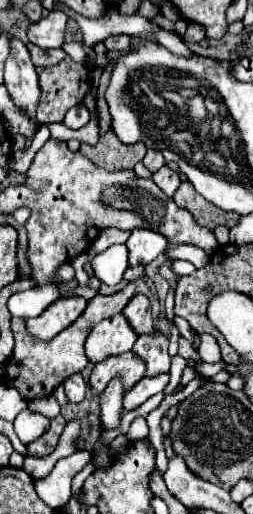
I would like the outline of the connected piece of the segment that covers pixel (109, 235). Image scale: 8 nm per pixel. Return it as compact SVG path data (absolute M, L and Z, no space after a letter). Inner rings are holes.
M104 228L98 238L90 244L88 248L88 262L92 262L94 254L100 254L104 252L106 248L110 248L112 244L118 244L118 242L126 242L126 238L130 236L128 230L118 230L118 228Z

